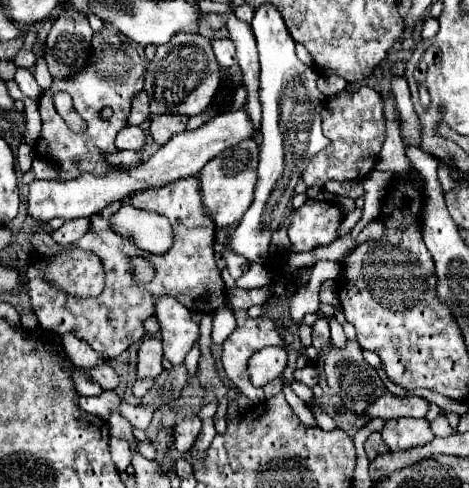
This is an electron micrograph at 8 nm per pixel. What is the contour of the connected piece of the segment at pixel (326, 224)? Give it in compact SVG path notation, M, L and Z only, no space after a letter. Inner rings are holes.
M308 200L296 210L288 228L292 248L296 252L308 252L324 244L332 244L338 238L338 226L344 214L338 206L328 202Z

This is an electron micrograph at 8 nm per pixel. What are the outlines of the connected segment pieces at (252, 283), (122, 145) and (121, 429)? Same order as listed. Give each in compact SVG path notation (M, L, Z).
M252 264L250 270L236 282L238 288L260 288L270 284L270 274L262 264Z
M126 126L116 136L116 148L118 150L134 150L140 152L146 146L146 132L138 126Z
M114 412L114 414L110 416L108 424L110 424L110 434L112 434L112 436L116 436L116 438L126 438L126 440L130 440L130 442L136 440L134 434L132 434L132 424L130 424L124 416L120 416L118 412Z

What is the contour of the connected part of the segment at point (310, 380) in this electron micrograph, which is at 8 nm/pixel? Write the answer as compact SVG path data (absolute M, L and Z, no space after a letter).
M308 364L306 368L302 368L302 370L294 370L294 378L298 380L298 382L302 382L302 384L306 384L306 386L316 386L318 384L318 370L316 370L316 366L314 364Z

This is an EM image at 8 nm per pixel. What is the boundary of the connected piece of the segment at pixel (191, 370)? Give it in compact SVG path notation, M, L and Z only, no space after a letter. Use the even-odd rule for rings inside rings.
M198 344L188 352L186 360L184 360L184 368L188 372L188 380L196 374L196 364L198 364L198 358L200 358L200 350L198 350Z

